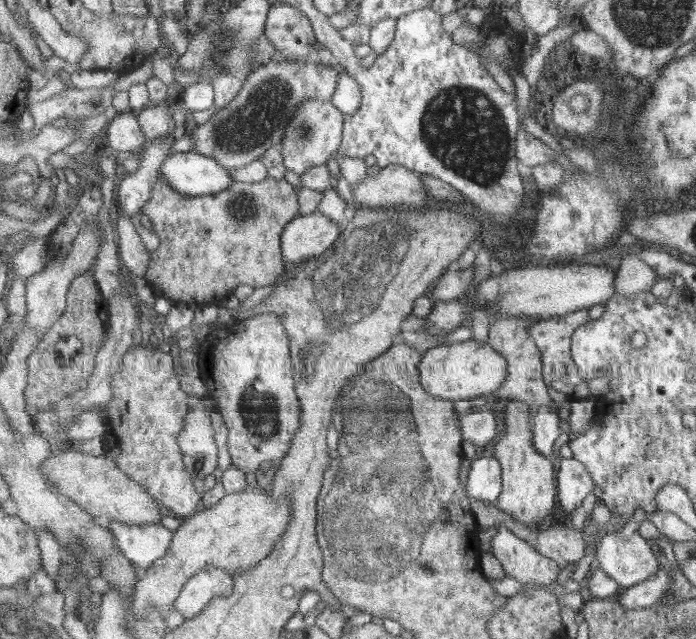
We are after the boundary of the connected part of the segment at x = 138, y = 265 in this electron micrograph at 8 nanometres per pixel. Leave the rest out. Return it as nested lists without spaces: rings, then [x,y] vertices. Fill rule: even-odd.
[[[117,214],[117,224],[119,224],[119,251],[121,263],[134,275],[145,277],[151,264],[152,252],[147,250],[139,230],[131,222],[127,214]]]

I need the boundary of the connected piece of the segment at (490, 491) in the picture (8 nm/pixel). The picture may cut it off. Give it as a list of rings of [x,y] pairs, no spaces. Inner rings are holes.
[[[487,451],[474,458],[467,477],[468,497],[481,500],[486,506],[495,506],[502,487],[501,462]]]

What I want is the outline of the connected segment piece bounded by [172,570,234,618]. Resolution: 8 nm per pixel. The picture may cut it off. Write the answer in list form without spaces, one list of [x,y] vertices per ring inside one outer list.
[[[223,570],[197,572],[185,586],[183,594],[176,600],[172,609],[176,609],[184,618],[202,616],[210,608],[213,600],[218,598],[213,594],[213,590],[219,584],[234,584],[233,576]]]

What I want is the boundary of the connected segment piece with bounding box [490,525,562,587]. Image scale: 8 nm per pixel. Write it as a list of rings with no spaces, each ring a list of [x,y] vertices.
[[[507,526],[497,528],[490,545],[492,554],[501,562],[505,572],[518,582],[557,586],[562,569],[559,562],[543,556]]]

